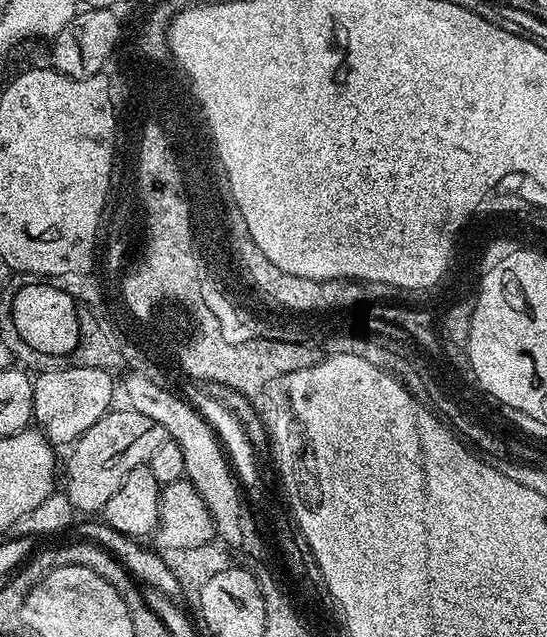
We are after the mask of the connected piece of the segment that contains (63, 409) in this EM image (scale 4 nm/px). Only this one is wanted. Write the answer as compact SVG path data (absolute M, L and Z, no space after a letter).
M76 365L66 368L50 368L37 377L33 377L34 414L33 423L37 425L43 436L51 445L73 445L78 437L88 430L88 426L96 426L100 418L111 411L114 400L114 380L104 368Z

